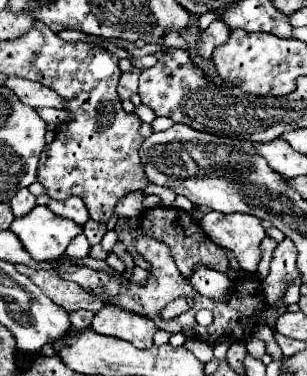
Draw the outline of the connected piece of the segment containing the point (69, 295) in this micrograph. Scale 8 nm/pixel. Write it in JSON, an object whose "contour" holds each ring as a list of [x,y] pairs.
{"contour":[[[16,265],[16,269],[20,273],[24,273],[26,277],[30,277],[44,291],[44,295],[48,295],[66,313],[72,313],[78,309],[88,309],[88,311],[96,313],[102,309],[102,303],[96,297],[86,293],[76,283],[64,281],[54,269],[52,271],[36,271],[36,269],[30,269],[26,265]]]}

